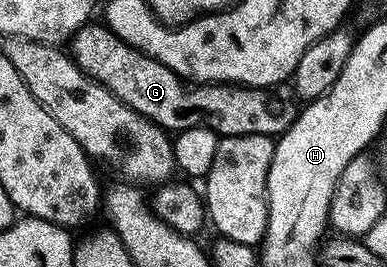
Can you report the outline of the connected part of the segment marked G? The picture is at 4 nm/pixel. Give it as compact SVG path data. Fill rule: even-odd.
M106 24L98 25L82 26L73 35L69 50L76 65L94 82L99 82L118 96L126 106L168 132L204 126L224 138L246 134L278 136L295 122L297 99L290 85L264 88L259 84L240 86L189 82L174 74L165 64L125 44L125 40L116 36Z

